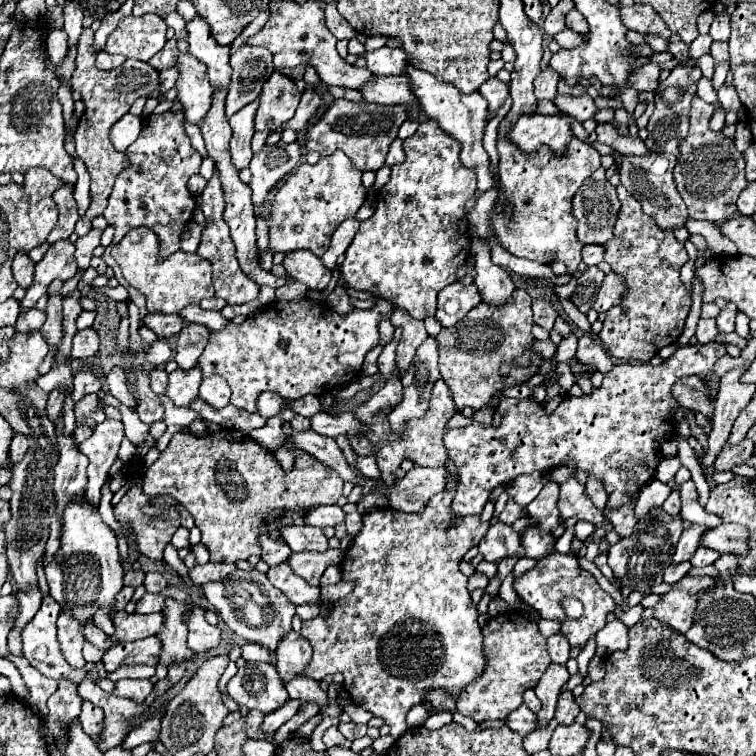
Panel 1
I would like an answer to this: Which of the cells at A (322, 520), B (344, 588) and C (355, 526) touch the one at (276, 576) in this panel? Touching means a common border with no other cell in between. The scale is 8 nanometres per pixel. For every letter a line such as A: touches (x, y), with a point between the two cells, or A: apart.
A: apart
B: touches (320, 594)
C: apart

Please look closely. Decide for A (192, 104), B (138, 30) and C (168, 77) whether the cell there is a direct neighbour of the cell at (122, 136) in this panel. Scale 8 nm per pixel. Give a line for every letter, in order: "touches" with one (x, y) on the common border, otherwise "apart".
A: apart
B: apart
C: apart

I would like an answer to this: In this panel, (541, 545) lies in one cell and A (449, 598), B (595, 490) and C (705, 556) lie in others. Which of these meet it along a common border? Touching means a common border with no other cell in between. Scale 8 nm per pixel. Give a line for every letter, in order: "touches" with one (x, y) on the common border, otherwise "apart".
A: apart
B: apart
C: apart

